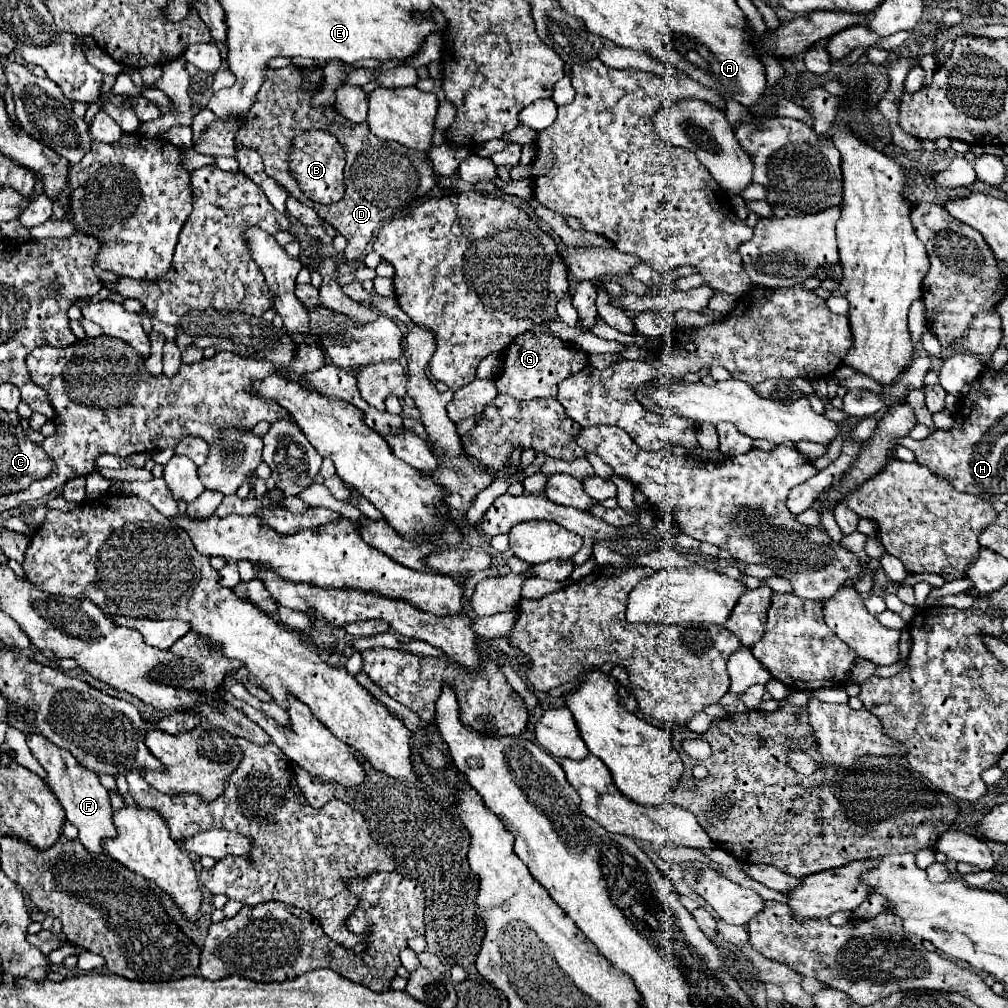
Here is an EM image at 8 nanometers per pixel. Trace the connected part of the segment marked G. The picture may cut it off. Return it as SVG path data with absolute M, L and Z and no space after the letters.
M553 315L547 323L541 323L537 329L517 335L507 345L507 349L503 351L503 359L505 359L503 373L495 381L499 393L511 395L523 401L539 399L539 397L557 397L559 383L567 379L567 375L575 375L589 365L589 353L585 353L581 347L575 347L547 331L551 321L559 321L559 315Z

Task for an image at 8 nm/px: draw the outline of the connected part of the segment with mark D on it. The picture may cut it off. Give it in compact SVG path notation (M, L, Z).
M295 65L283 69L269 69L257 93L257 101L247 113L247 123L235 137L235 145L259 151L265 163L265 173L277 179L289 191L289 195L307 199L291 179L289 155L293 139L305 129L319 127L331 131L339 139L347 155L345 197L333 205L313 205L313 209L323 219L327 219L327 223L331 223L337 233L347 237L343 257L347 261L357 261L369 241L375 239L379 227L383 227L383 223L391 221L391 217L401 213L411 203L411 199L427 195L439 183L439 177L433 171L433 163L421 151L407 149L395 141L383 141L371 135L367 123L351 123L347 117L337 113L335 107L313 107L313 93L303 89L303 81L303 71Z

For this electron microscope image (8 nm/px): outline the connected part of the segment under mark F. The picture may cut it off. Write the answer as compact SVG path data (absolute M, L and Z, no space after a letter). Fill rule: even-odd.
M35 731L27 733L27 745L29 745L33 757L45 767L47 783L49 783L51 791L57 795L59 803L63 805L67 821L77 825L79 841L87 847L87 851L103 853L101 841L105 837L113 837L115 827L111 823L113 809L111 809L109 793L101 785L99 777L93 771L87 771L87 767L79 767L79 763L75 763L73 755L67 755L67 751L63 751L61 747L55 747L53 743L47 743L47 739L43 739L43 735L35 735Z

